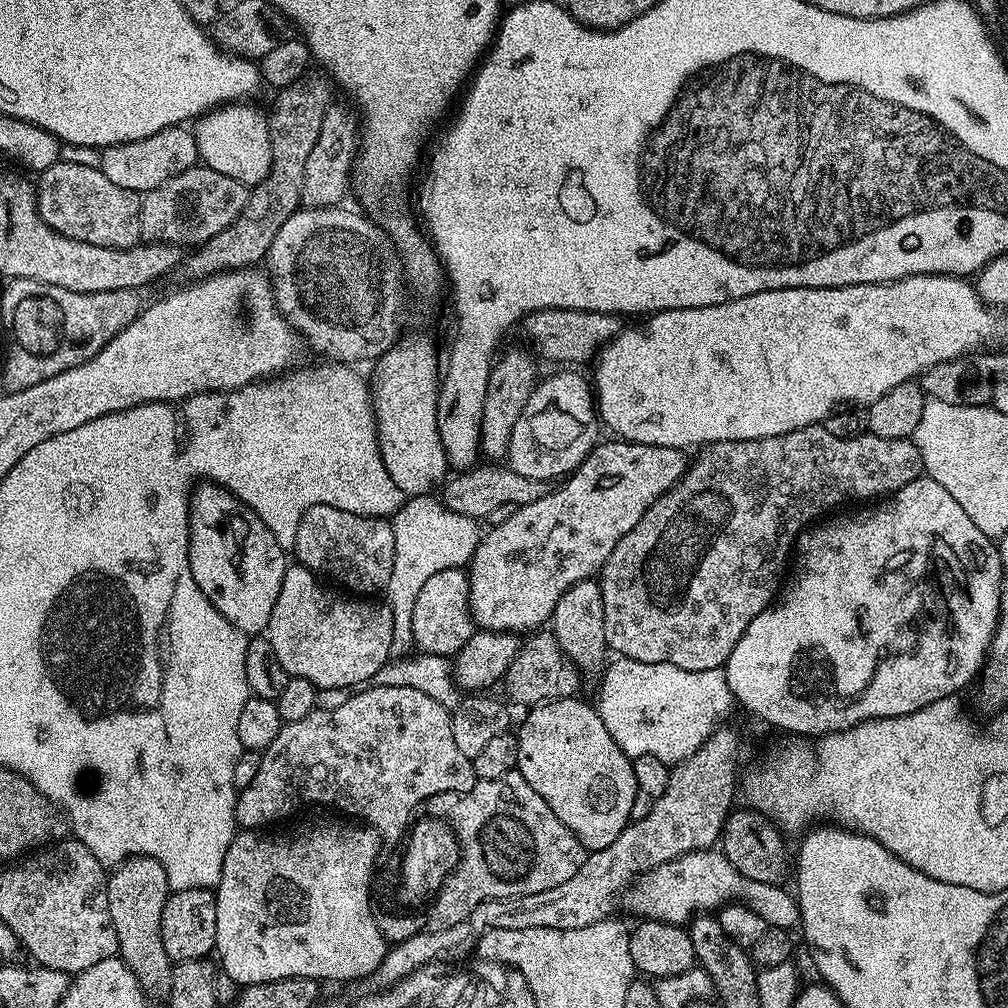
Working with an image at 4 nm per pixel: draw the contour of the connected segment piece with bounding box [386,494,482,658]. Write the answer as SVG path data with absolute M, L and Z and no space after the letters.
M417 494L405 499L404 505L391 517L390 523L394 530L394 570L390 574L390 582L386 589L386 603L392 607L394 614L394 638L390 638L392 656L403 658L414 648L414 598L418 598L418 590L422 590L424 583L438 570L464 568L471 561L476 547L482 539L482 528L477 521L466 514L458 514L450 510L432 494Z

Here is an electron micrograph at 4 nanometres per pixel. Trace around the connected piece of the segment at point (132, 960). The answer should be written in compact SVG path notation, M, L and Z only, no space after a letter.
M130 856L115 865L108 876L110 922L118 938L118 955L130 966L149 998L167 997L172 988L174 962L166 954L166 946L162 946L162 910L169 895L168 875L162 862L149 856Z

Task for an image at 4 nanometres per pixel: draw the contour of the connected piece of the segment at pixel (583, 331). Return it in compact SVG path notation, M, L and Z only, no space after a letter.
M547 308L528 313L522 321L523 328L524 336L529 340L527 343L535 349L541 361L553 360L560 364L556 366L580 366L576 364L584 364L588 359L589 363L605 344L622 331L622 320L611 312Z

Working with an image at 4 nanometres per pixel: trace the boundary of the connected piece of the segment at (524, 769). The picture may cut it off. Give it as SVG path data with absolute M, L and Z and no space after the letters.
M567 696L565 700L551 700L545 704L538 704L527 709L528 717L521 722L520 732L518 731L516 736L516 741L518 742L518 762L516 763L515 771L520 772L522 778L526 778L526 782L530 782L530 786L534 786L534 790L538 790L538 794L542 794L542 798L546 798L546 806L550 806L550 810L554 810L554 814L558 814L560 821L584 843L585 849L588 852L597 852L602 850L602 846L610 846L610 842L614 842L614 838L618 838L618 834L622 834L624 827L632 820L630 806L634 806L636 783L634 782L632 760L618 746L618 742L614 742L614 738L610 738L610 730L606 730L599 711L593 705L591 708L586 701L580 699L576 696Z

